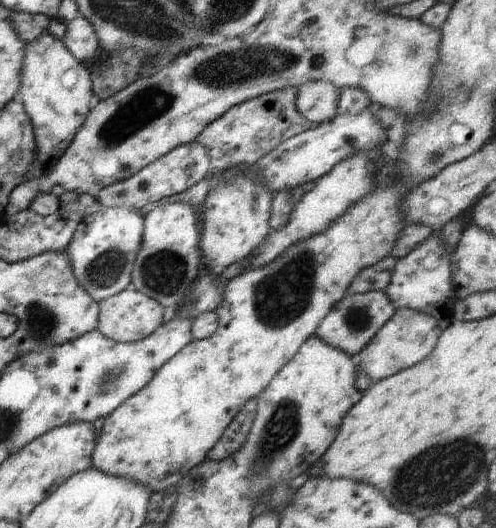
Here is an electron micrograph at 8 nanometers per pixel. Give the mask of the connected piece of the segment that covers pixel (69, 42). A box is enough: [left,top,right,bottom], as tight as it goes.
[62,16,100,63]

